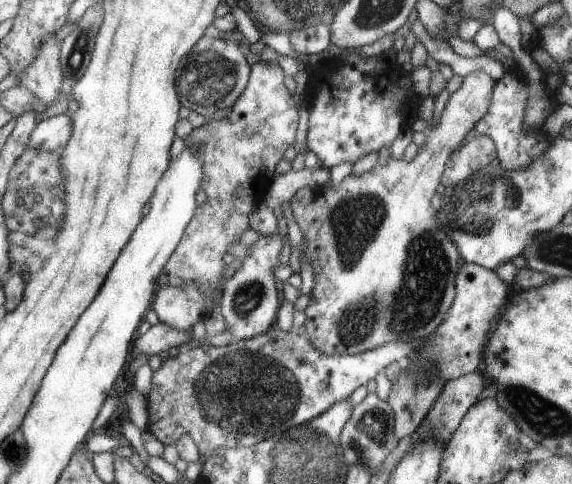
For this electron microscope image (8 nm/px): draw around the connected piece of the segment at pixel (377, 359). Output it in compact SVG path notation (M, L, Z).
M274 329L266 331L265 334L256 335L251 339L234 341L233 343L223 346L213 346L209 343L200 343L199 346L190 350L179 349L173 352L167 360L161 362L161 366L151 374L151 386L149 386L149 398L146 400L147 419L148 419L148 434L161 442L162 444L173 445L176 438L181 433L186 433L193 438L193 442L197 444L199 452L207 455L214 449L232 448L232 447L247 447L257 445L267 438L274 438L277 435L288 433L295 426L304 425L305 422L311 421L313 418L323 414L329 407L335 405L341 400L347 399L351 393L361 385L365 385L368 380L373 379L378 372L383 371L384 367L391 362L403 362L407 356L416 351L416 348L421 342L385 342L383 346L377 346L371 350L359 354L341 354L341 356L325 356L319 350L316 350L307 338L302 333L296 331L281 331Z

